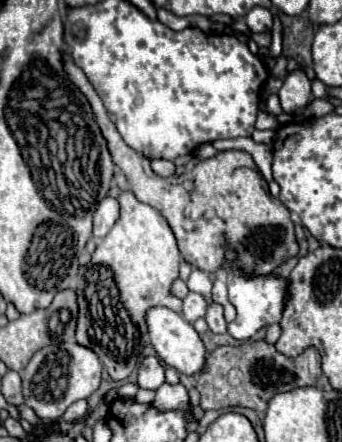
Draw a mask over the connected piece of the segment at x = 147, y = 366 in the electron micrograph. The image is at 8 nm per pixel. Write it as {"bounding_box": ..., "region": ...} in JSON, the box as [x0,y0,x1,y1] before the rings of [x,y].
{"bounding_box":[139,357,165,391],"region":[[[147,357],[139,369],[139,387],[157,391],[165,383],[165,369],[157,357]]]}

